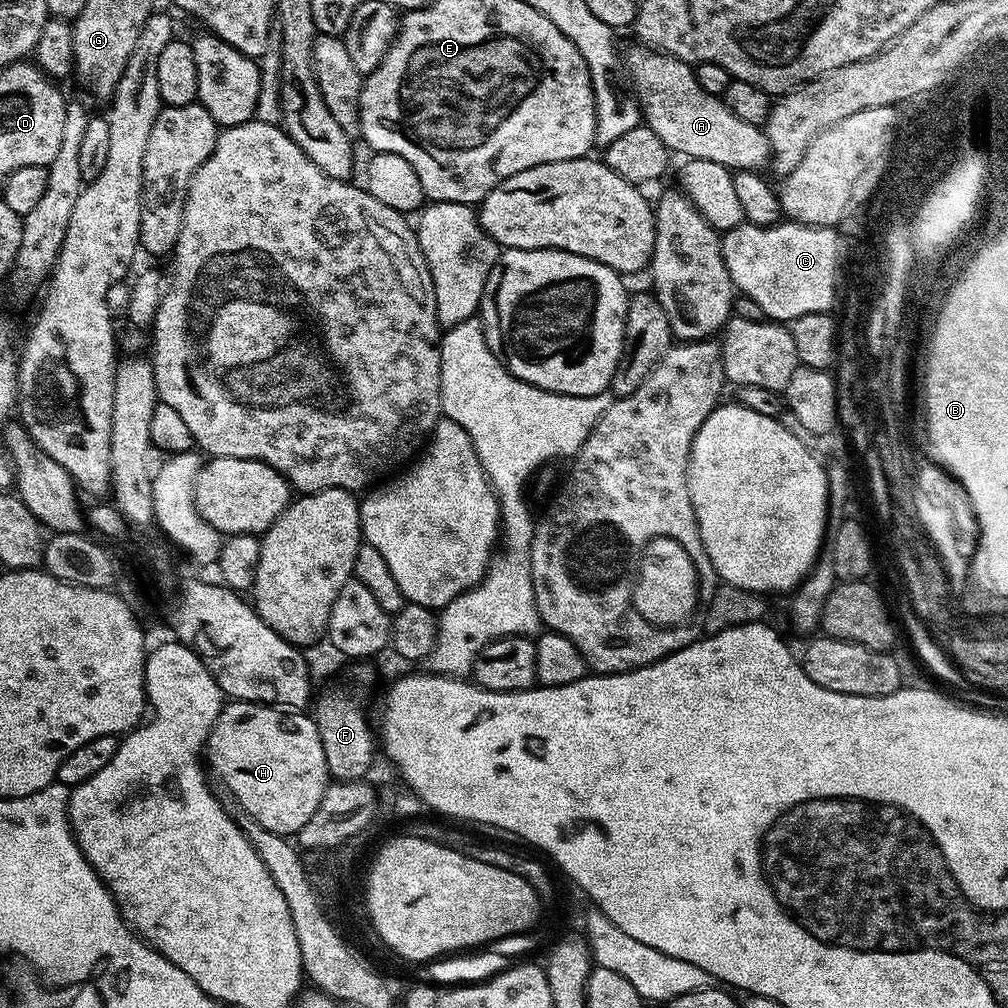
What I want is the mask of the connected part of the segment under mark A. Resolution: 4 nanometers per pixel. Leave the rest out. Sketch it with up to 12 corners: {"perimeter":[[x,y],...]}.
{"perimeter":[[654,48],[622,56],[643,123],[669,153],[769,167],[761,125]]}

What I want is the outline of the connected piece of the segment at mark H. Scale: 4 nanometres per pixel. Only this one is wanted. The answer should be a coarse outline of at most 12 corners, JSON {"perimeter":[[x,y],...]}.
{"perimeter":[[217,712],[206,753],[243,811],[295,837],[330,783],[311,715]]}

